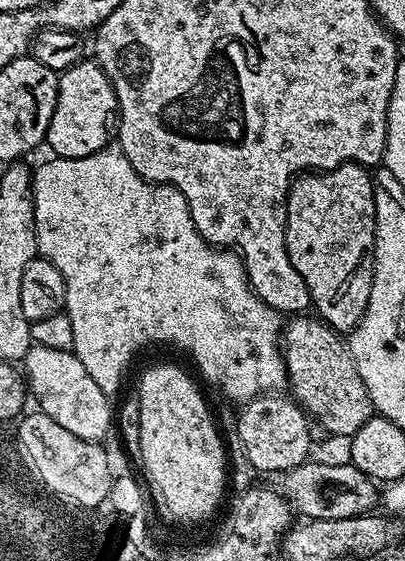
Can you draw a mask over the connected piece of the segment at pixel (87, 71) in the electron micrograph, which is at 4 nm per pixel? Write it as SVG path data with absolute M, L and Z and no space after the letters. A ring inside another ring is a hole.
M84 59L59 74L59 94L45 142L56 157L84 157L108 148L119 120L119 104L113 83L98 61Z

